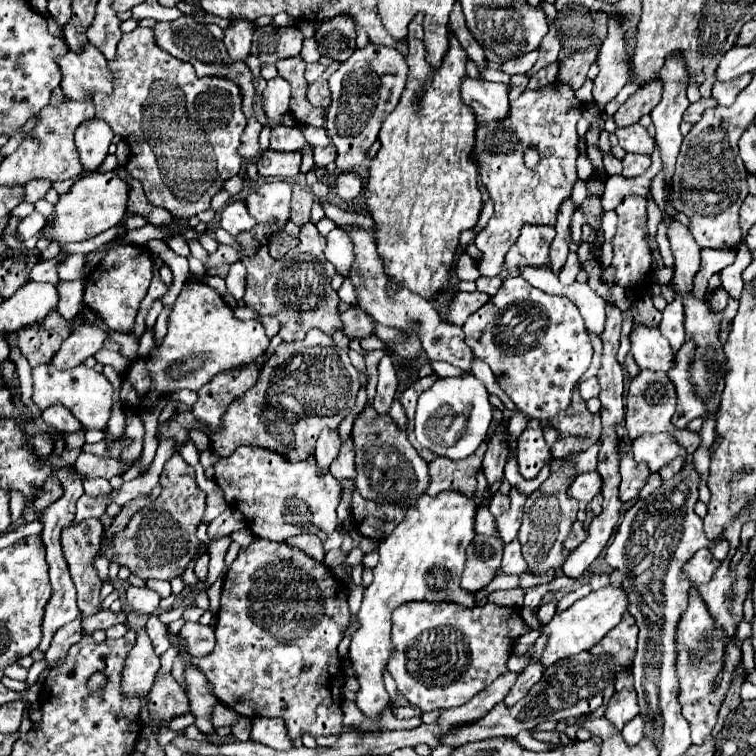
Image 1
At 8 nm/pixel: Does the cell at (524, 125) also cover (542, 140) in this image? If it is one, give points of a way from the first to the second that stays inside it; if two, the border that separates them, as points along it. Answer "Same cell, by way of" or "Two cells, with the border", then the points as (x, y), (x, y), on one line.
Same cell, by way of (532, 130)

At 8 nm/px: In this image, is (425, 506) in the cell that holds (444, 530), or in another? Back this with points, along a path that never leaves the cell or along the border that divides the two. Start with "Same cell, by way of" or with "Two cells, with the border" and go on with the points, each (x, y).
Same cell, by way of (431, 520)

